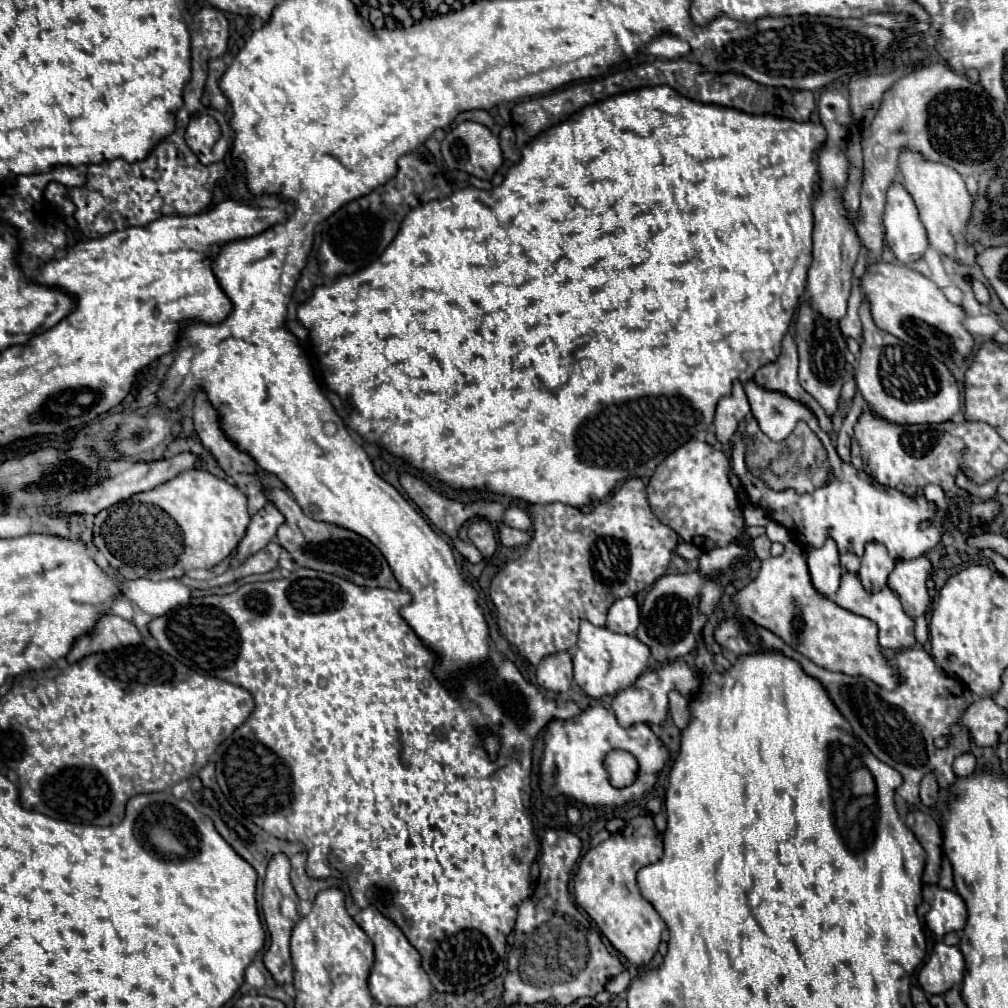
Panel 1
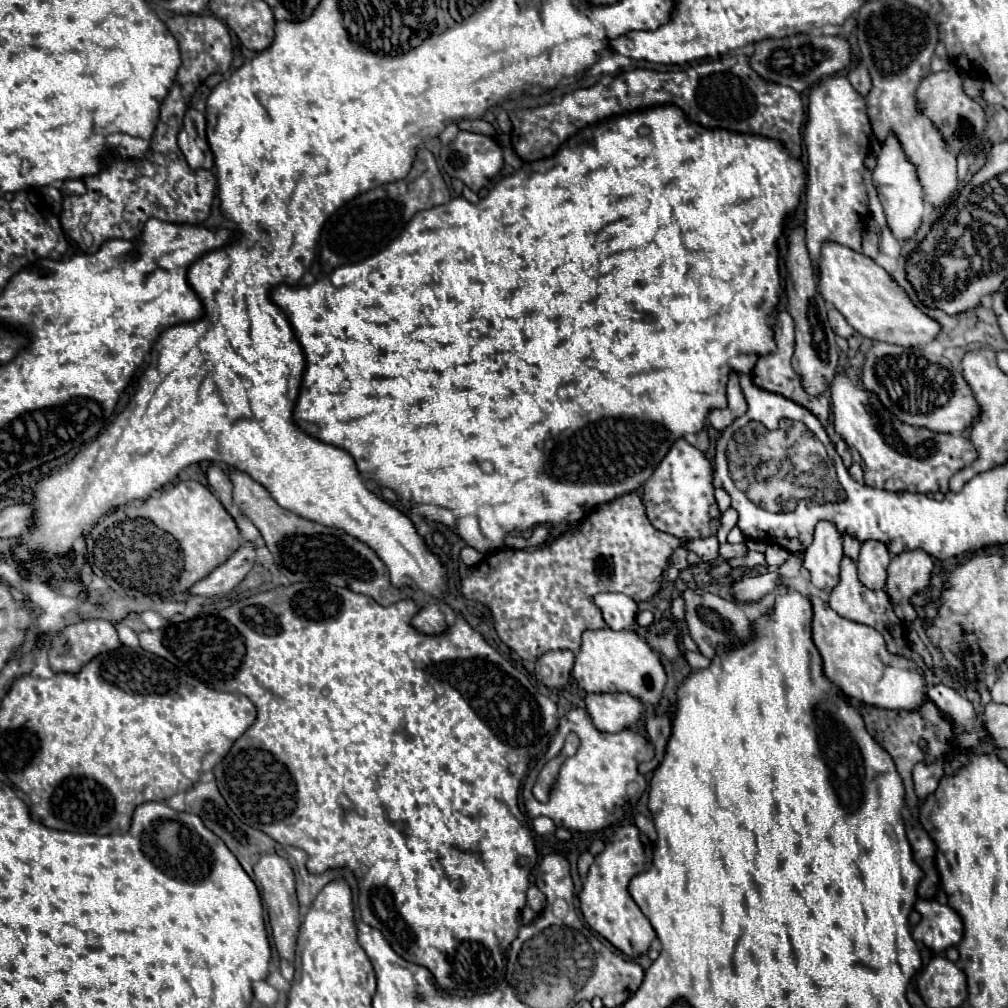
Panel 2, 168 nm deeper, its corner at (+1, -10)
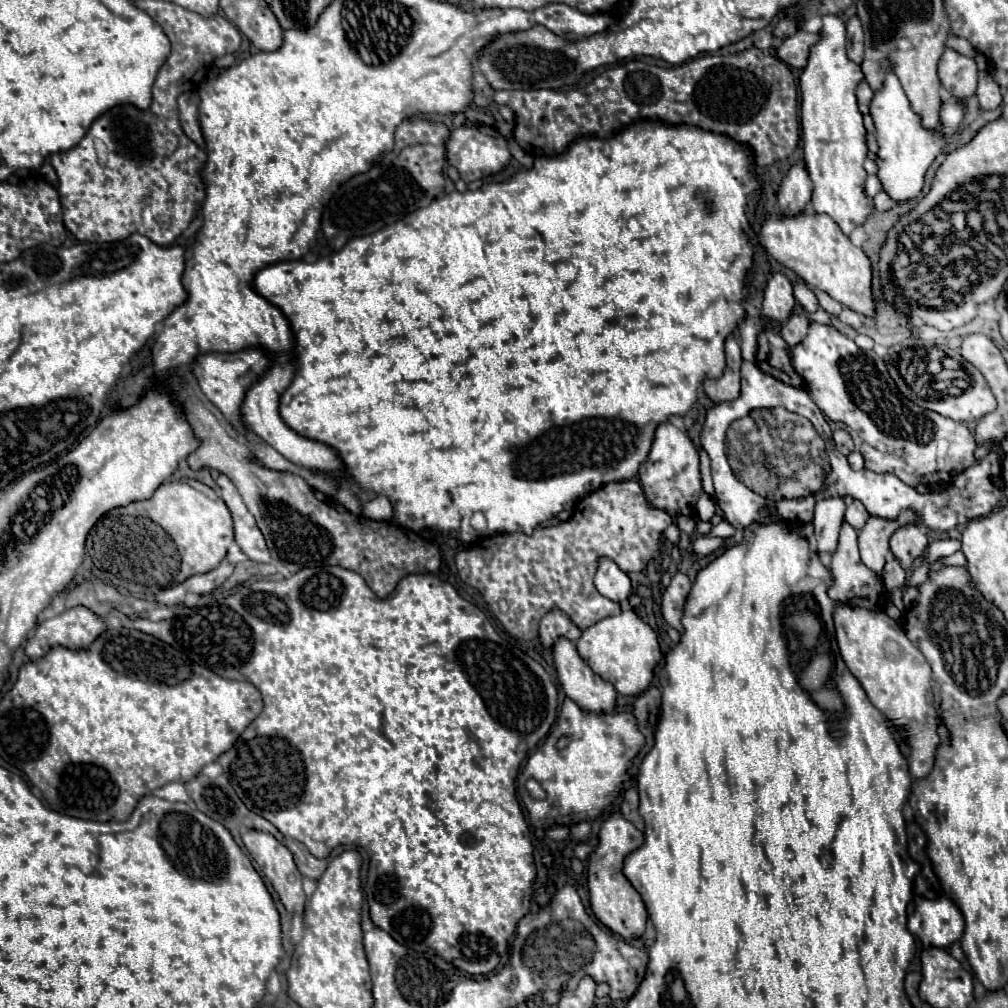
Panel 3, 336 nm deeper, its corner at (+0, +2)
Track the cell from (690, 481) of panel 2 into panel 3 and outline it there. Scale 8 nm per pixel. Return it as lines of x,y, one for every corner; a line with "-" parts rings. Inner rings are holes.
671,422
659,424
649,458
639,468
639,478
645,496
653,506
665,510
673,518
677,518
677,514
695,516
695,504
703,494
703,486
699,472
699,450
687,432
675,428

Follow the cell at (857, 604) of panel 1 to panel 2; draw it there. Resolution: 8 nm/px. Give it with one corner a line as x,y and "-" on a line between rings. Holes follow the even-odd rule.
844,556
842,560
842,566
840,566
840,582
832,588
830,592
830,608
834,612
838,612
842,618
846,620
852,620
852,622
860,622
860,624
866,624
866,626
872,626
876,628
884,638
886,638
886,644
888,644
888,650
894,652
894,654
904,654
908,650
908,644
906,644
906,630
904,630
904,624
902,620
894,614
892,610
892,604
888,600
888,594
884,590
870,590
870,588
864,588
864,584
860,584
858,580
858,574
856,574
856,562
854,560
848,560
848,556

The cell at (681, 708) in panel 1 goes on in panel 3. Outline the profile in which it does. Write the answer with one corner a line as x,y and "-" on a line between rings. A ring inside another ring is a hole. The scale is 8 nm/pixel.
633,610
609,616
589,626
577,640
577,652
595,674
599,674
603,680
609,680
617,692
625,696
645,692
653,680
655,666
663,658
655,630
645,624

